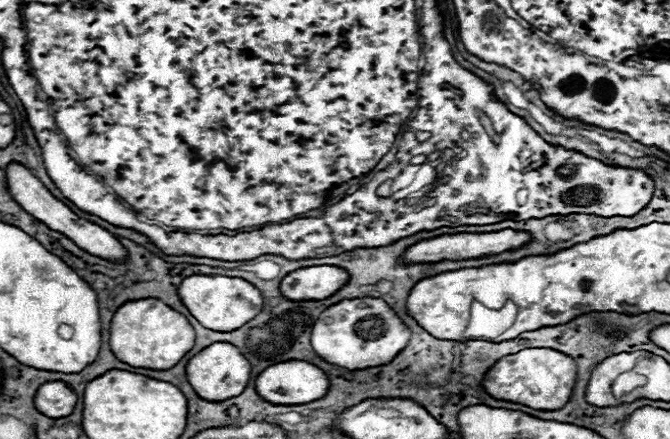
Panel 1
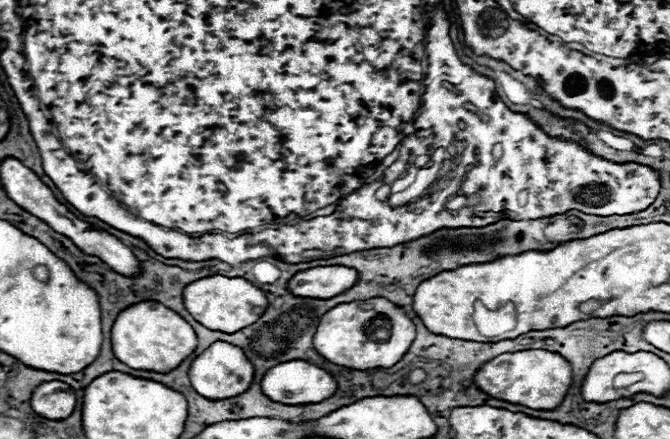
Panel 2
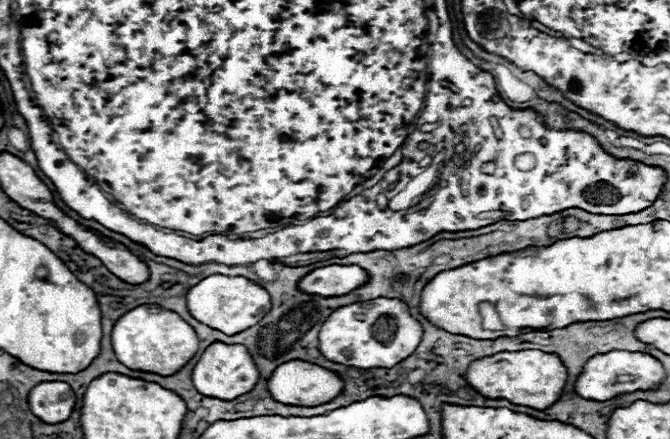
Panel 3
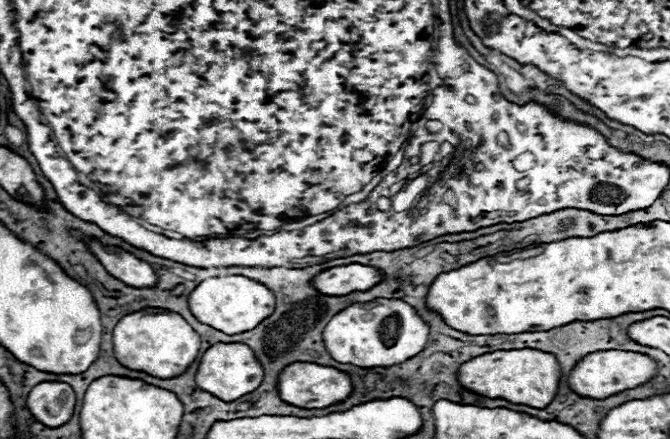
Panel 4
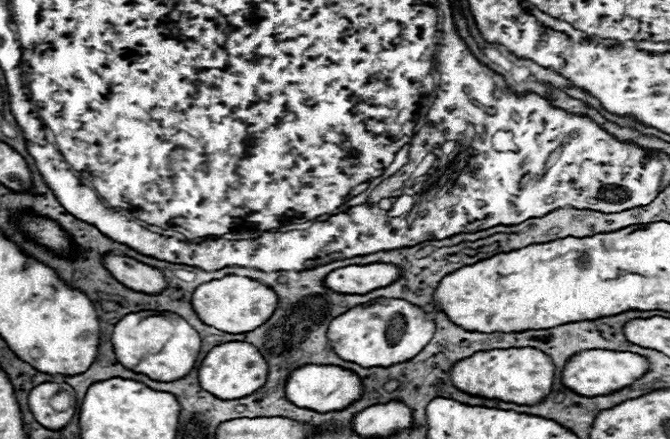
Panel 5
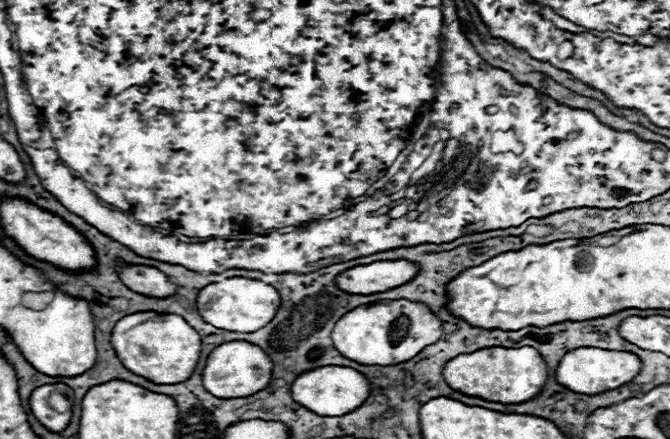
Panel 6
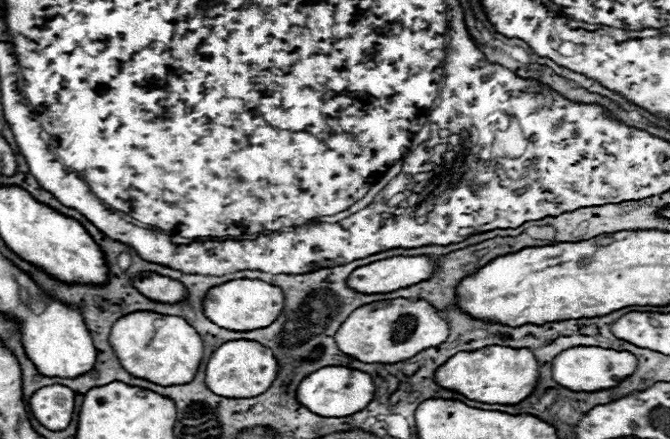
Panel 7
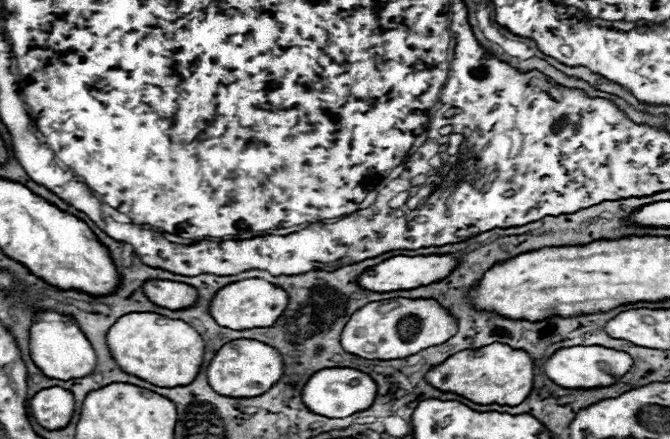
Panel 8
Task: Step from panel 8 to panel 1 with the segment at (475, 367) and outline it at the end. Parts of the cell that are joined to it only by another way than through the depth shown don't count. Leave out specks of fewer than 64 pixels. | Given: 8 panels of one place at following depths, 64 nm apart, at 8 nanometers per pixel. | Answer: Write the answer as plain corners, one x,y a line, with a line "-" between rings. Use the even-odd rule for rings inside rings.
526,348
516,354
502,356
494,362
482,378
484,390
496,400
508,400
530,406
534,410
558,410
562,408
576,384
576,364
570,356
552,348

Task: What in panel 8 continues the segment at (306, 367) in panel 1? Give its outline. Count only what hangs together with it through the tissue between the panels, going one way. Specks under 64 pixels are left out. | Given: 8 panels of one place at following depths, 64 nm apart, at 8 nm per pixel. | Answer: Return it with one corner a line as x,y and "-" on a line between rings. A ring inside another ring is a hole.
324,368
322,372
316,372
306,382
306,386
302,390
302,400
314,414
320,414
320,416
326,416
326,418
344,418
344,416
350,416
354,412
370,408
370,404
376,398
376,390
378,390
376,382
360,370
354,370
354,368

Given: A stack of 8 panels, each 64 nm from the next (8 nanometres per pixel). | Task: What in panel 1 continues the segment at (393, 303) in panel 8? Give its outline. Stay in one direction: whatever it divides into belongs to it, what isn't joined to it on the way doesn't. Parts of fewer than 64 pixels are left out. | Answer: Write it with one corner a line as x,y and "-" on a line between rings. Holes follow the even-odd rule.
382,298
342,300
326,308
318,316
314,332
310,336
310,344
318,356
322,356
330,364
350,370
364,370
370,366
382,366
392,362
406,348
408,340
408,326

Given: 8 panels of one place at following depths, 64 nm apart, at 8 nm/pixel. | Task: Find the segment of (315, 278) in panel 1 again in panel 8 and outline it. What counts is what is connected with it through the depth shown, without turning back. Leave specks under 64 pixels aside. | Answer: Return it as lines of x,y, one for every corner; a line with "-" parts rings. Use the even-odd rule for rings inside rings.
430,254
430,256
394,256
374,268
368,268
358,284
362,288
370,288
372,292
392,292
392,290
414,290
420,286
428,286
446,278
458,266
458,258
454,254

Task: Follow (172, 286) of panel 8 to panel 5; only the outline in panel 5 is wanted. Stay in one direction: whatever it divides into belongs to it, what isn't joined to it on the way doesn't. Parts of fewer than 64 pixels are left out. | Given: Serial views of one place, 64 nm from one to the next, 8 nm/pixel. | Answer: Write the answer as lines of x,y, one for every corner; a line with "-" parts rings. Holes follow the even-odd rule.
110,254
110,256
104,256
104,264
106,268
110,268
114,278
130,290
146,292
146,294
160,294
168,286
160,270
146,266
134,258

